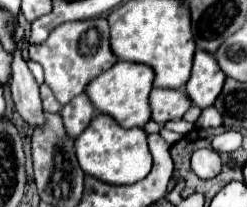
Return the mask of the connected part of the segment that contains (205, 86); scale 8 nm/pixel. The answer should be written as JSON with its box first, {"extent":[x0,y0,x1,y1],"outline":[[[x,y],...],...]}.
{"extent":[185,49,225,109],"outline":[[[197,49],[191,77],[189,83],[185,85],[185,95],[191,99],[191,103],[201,109],[213,105],[213,101],[221,93],[223,83],[225,83],[225,75],[217,65],[215,57],[211,53]]]}

